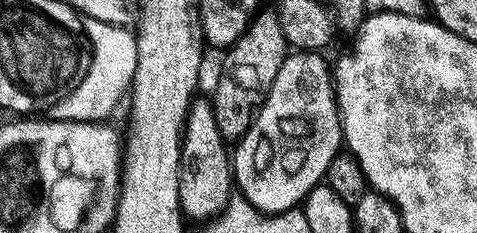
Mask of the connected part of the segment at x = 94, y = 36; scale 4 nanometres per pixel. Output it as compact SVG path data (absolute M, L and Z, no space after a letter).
M89 23L88 34L90 42L94 48L92 62L86 72L83 73L81 80L73 87L74 92L68 97L63 97L57 106L53 107L52 116L55 121L92 123L94 125L105 123L110 120L110 116L115 112L116 106L125 99L128 92L128 80L120 75L133 75L134 70L138 67L139 48L137 35L127 27L114 27L102 23Z

